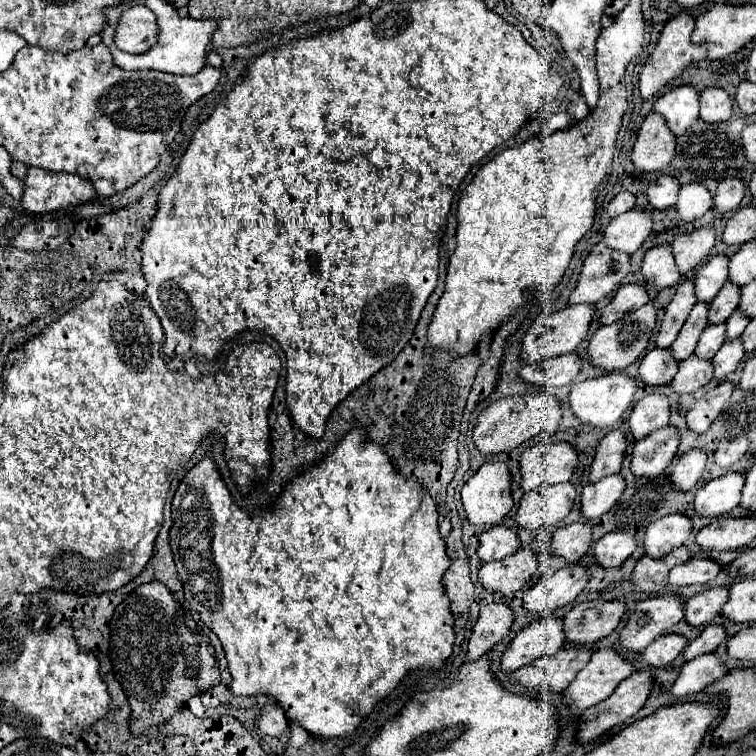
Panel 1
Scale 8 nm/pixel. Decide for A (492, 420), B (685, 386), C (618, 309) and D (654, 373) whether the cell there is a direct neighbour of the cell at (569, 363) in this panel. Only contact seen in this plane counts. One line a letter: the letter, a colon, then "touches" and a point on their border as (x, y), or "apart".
A: touches (542, 389)
B: apart
C: apart
D: apart

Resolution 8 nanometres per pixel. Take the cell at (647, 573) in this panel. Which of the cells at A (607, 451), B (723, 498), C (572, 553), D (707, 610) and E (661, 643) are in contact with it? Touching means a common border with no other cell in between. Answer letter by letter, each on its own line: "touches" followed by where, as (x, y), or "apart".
A: apart
B: apart
C: apart
D: apart
E: apart

